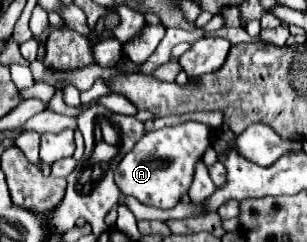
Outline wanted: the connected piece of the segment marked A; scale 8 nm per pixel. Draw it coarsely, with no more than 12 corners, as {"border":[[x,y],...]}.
{"border":[[185,122],[143,136],[115,172],[119,190],[173,208],[211,146]]}

